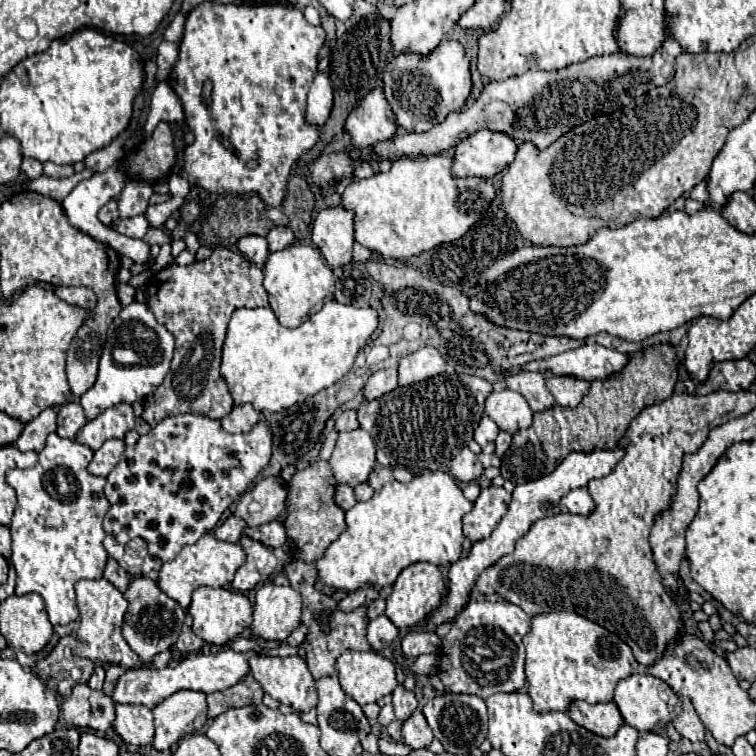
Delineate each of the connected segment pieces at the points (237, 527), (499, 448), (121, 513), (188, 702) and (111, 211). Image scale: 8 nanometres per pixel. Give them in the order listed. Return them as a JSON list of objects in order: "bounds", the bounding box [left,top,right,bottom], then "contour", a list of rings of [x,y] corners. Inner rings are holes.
[{"bounds":[214,515,246,543],"contour":[[[230,515],[216,531],[214,531],[214,537],[220,539],[220,541],[228,541],[228,543],[238,543],[238,539],[242,537],[242,531],[246,527],[246,521],[244,519],[238,519],[234,515]]]},{"bounds":[494,431,512,457],"contour":[[[500,431],[500,435],[498,435],[498,439],[494,441],[494,445],[496,445],[496,455],[498,457],[502,457],[504,455],[504,451],[510,447],[510,441],[512,441],[512,435],[510,433],[506,433],[506,431]]]},{"bounds":[104,415,272,575],"contour":[[[174,415],[160,421],[150,433],[142,435],[136,445],[126,447],[120,463],[110,471],[106,477],[104,493],[110,501],[110,509],[104,517],[104,549],[112,559],[116,559],[130,575],[148,573],[152,569],[160,569],[162,563],[172,561],[180,549],[188,543],[196,543],[204,533],[210,533],[222,513],[230,507],[234,499],[238,499],[252,483],[256,481],[258,473],[268,465],[272,455],[272,435],[266,423],[258,423],[250,433],[232,435],[226,433],[220,421],[208,419],[206,415]],[[134,537],[142,537],[148,543],[148,557],[144,559],[142,567],[128,567],[122,561],[122,551],[126,543]]]},{"bounds":[154,691,206,749],"contour":[[[178,691],[154,709],[154,749],[172,749],[184,735],[192,735],[206,723],[206,695],[198,691]]]},{"bounds":[98,199,118,225],"contour":[[[116,199],[108,201],[100,213],[98,213],[98,219],[104,223],[104,225],[112,225],[116,219],[118,219],[118,209],[116,209]]]}]

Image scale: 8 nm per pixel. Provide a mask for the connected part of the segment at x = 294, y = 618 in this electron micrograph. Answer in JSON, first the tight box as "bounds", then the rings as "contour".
{"bounds":[252,583,302,641],"contour":[[[264,583],[256,591],[252,631],[262,639],[284,641],[300,625],[300,611],[302,599],[296,589]]]}

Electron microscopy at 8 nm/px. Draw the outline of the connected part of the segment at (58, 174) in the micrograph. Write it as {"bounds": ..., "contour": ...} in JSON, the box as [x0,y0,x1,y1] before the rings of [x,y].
{"bounds":[44,163,74,179],"contour":[[[44,163],[44,173],[46,173],[48,177],[54,177],[54,179],[64,179],[64,177],[70,177],[74,174],[74,168],[72,165]]]}

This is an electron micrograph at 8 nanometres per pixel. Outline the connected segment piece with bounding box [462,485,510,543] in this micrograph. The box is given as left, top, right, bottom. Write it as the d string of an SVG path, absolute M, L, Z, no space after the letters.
M486 487L476 499L472 511L464 515L464 535L476 543L480 539L490 537L494 527L500 523L504 513L508 511L510 493L504 487Z

